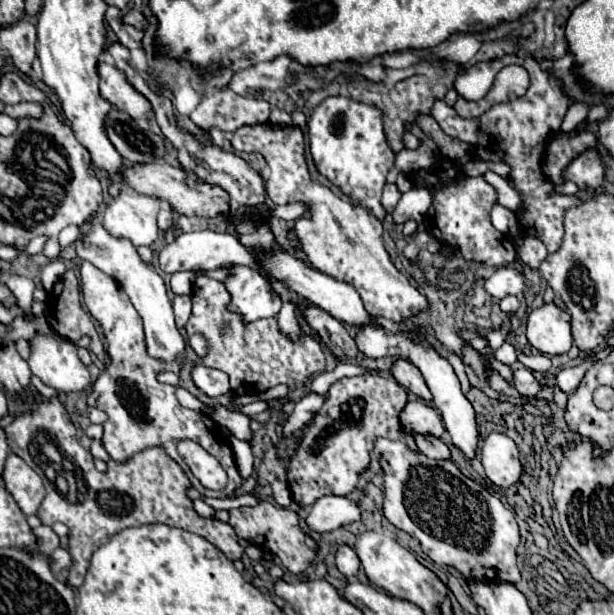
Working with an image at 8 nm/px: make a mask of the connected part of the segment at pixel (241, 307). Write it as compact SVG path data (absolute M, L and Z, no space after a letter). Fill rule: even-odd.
M234 266L234 276L224 284L232 296L230 308L244 316L244 322L254 322L260 318L276 316L282 308L280 298L268 290L264 276L246 266Z

